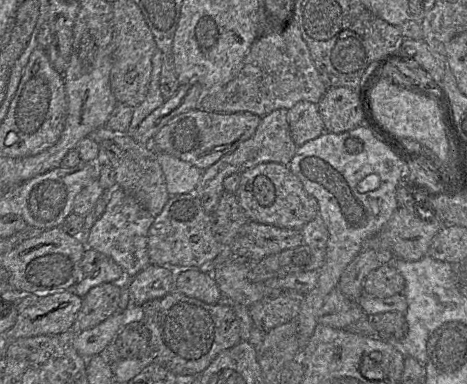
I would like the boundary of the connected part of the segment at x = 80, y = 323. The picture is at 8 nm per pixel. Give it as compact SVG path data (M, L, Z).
M103 283L90 289L83 297L71 332L91 329L115 314L119 309L120 283Z

